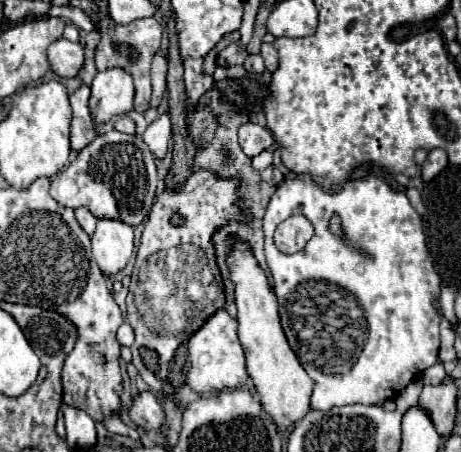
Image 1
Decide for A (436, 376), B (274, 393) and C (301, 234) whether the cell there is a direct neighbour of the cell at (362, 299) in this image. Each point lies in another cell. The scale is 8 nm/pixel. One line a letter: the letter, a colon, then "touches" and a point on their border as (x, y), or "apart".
A: touches (428, 367)
B: touches (292, 349)
C: touches (306, 242)

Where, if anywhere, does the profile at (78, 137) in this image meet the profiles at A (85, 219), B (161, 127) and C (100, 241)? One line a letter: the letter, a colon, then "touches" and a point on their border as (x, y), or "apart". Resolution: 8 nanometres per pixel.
A: apart
B: apart
C: apart

